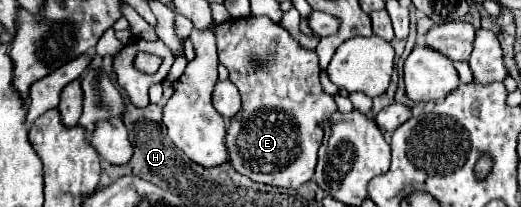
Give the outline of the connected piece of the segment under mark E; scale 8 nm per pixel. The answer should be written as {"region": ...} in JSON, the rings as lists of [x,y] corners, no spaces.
{"region":[[[247,16],[239,20],[229,20],[215,26],[217,54],[219,62],[229,70],[229,80],[239,88],[243,98],[243,108],[227,130],[227,150],[229,164],[253,182],[297,188],[313,178],[317,164],[317,150],[323,142],[323,122],[327,122],[335,112],[337,104],[333,96],[325,94],[319,82],[317,54],[305,50],[281,24],[271,22],[265,16]]]}

